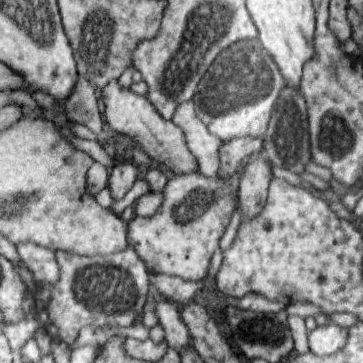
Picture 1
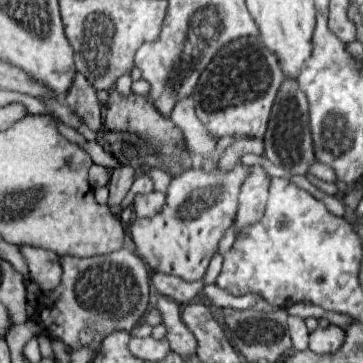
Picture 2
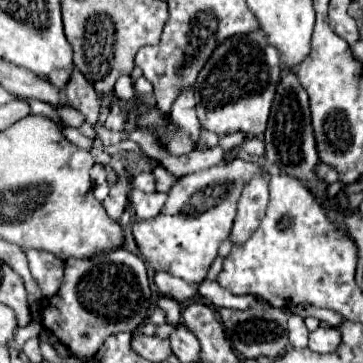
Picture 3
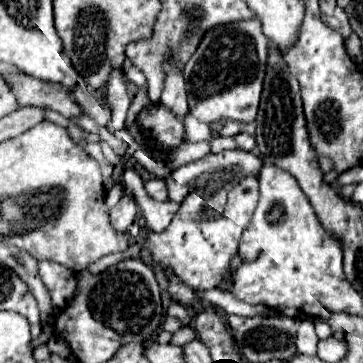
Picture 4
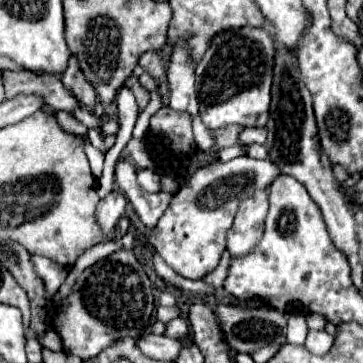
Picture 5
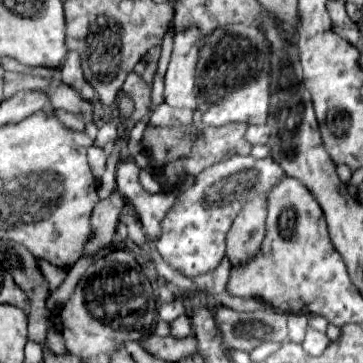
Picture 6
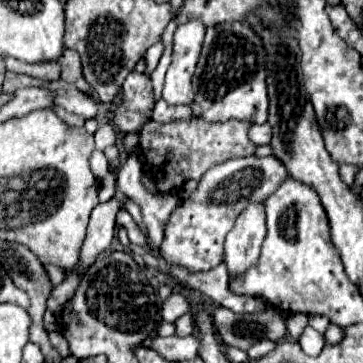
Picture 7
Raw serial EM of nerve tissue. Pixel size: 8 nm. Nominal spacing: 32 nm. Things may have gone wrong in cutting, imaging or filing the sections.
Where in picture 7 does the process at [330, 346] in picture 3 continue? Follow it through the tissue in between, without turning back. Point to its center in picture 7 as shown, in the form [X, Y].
[312, 342]

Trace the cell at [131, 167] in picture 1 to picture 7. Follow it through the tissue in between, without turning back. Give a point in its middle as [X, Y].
[101, 231]

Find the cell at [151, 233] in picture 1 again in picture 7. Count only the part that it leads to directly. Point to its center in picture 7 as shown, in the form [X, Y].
[195, 237]

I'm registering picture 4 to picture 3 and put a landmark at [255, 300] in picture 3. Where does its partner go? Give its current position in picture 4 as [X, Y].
[265, 308]

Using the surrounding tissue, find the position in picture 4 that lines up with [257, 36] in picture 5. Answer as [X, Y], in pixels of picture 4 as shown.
[247, 28]

